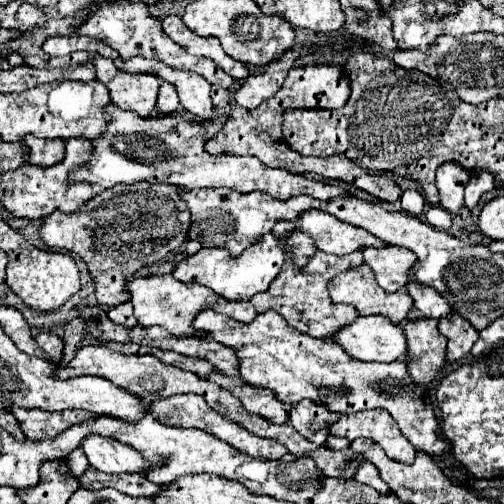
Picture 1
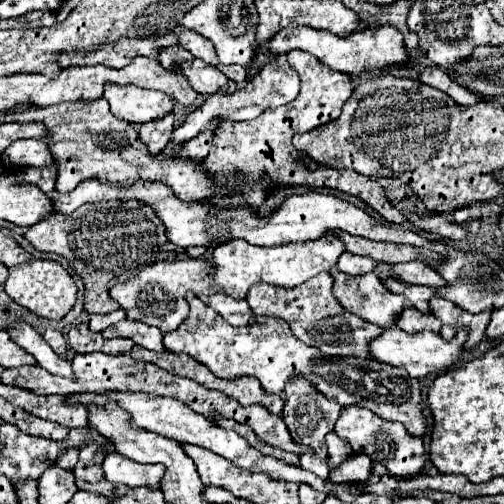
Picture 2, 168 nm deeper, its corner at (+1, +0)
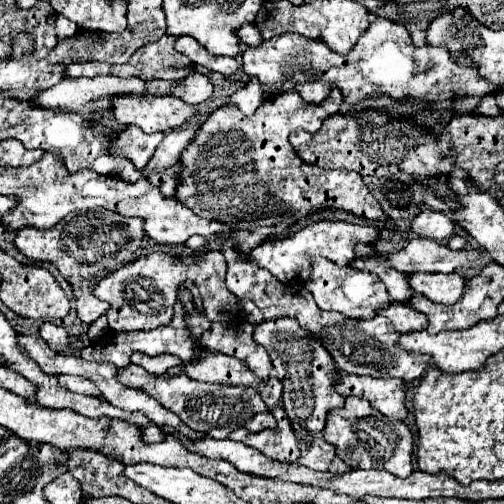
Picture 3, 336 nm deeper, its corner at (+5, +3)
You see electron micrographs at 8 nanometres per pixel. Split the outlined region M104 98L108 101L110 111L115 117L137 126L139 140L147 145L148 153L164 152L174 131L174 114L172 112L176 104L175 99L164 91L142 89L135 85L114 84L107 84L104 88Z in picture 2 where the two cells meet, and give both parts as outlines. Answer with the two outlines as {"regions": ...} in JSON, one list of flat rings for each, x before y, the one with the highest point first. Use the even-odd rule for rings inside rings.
{"regions":[[[107,84,104,98,115,117,136,126,159,120,173,112,175,99,164,91,142,89,135,85]],[[174,114,137,126,139,140,147,145,148,153,159,154,167,148,174,131]]]}

